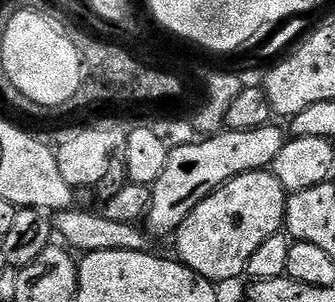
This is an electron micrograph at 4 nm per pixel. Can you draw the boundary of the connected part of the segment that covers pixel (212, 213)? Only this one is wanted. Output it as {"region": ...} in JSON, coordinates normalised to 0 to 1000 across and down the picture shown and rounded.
{"region":[[[809,563],[722,576],[639,629],[639,642],[555,709],[519,772],[522,844],[540,874],[636,934],[725,917],[746,854],[758,854],[758,828],[848,755],[854,679],[860,649],[842,603],[830,603]]]}

